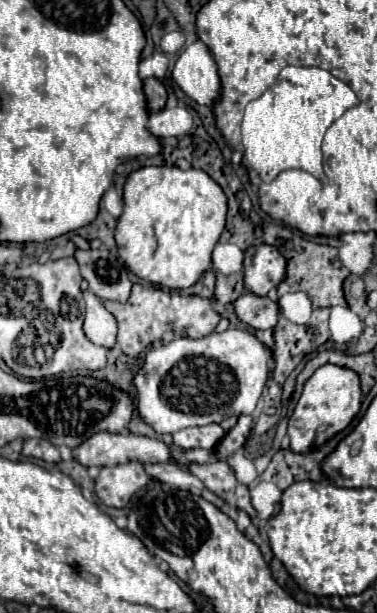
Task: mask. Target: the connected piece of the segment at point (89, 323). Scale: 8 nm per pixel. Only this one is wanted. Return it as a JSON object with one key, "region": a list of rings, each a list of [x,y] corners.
{"region":[[[84,291],[86,299],[86,319],[84,319],[84,333],[94,345],[114,347],[116,343],[116,319],[106,311],[104,303],[90,291]]]}

